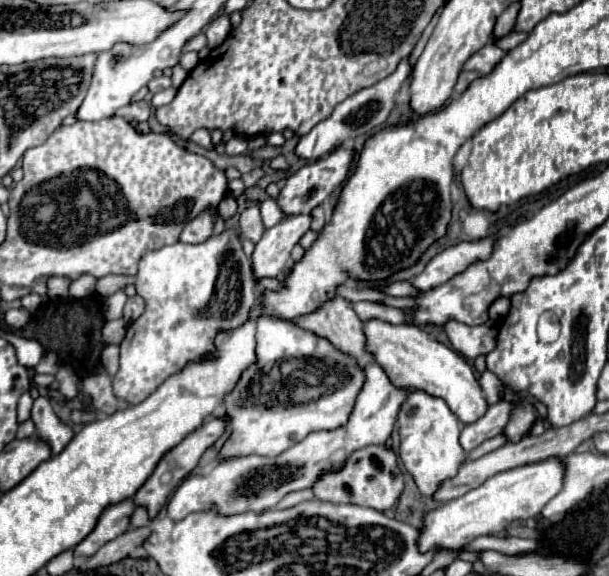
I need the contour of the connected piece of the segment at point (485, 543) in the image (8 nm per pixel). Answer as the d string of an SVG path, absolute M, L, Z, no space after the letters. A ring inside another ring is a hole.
M480 536L476 540L472 540L470 544L466 544L462 550L468 550L468 552L478 552L478 550L496 550L496 552L502 552L502 554L508 554L508 556L514 556L514 554L522 554L522 552L534 552L538 548L538 542L536 540L530 540L530 538L504 538L504 536Z

